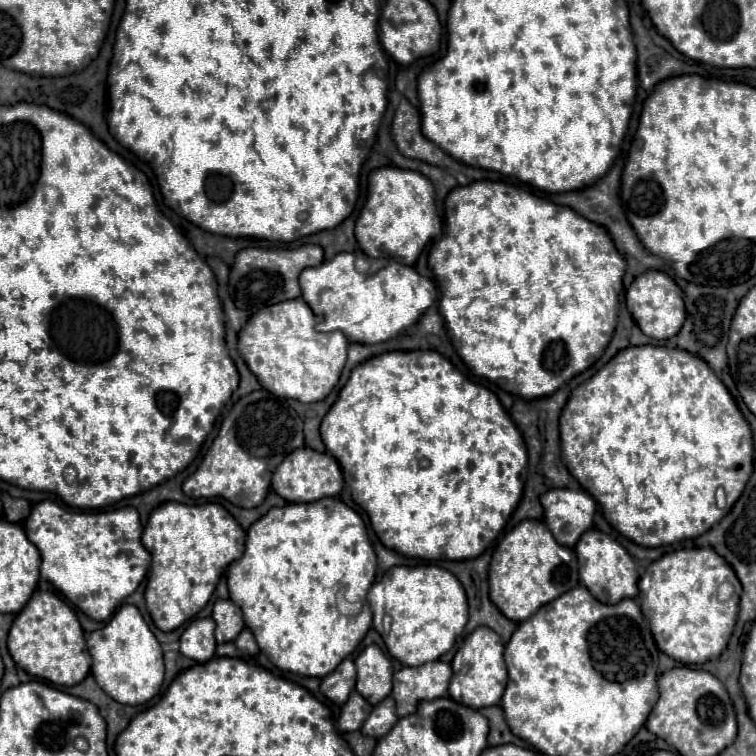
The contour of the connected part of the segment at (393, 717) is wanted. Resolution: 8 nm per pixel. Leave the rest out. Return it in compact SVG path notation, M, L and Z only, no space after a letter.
M387 697L385 701L381 701L373 713L367 717L365 725L361 727L361 731L369 737L383 737L385 733L389 733L389 729L397 723L397 713L395 713L395 701L391 697Z

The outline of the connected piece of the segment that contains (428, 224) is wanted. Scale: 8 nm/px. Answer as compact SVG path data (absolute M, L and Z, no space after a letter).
M399 167L371 171L367 201L355 223L357 245L367 257L391 255L405 265L415 265L423 247L441 233L443 225L435 209L433 185L425 175Z

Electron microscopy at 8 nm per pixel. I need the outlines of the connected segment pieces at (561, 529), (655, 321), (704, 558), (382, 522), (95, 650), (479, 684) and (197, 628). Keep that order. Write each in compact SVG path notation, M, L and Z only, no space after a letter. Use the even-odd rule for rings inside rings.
M553 489L541 495L545 525L565 547L575 547L579 537L593 527L595 501L585 491Z
M645 271L627 289L627 309L631 311L639 329L651 339L671 339L679 333L685 321L685 305L677 283L661 271Z
M679 549L647 567L635 601L649 619L653 639L663 653L683 665L703 665L727 647L739 611L739 595L741 583L721 555L713 549ZM721 583L731 583L735 589L727 601L717 599Z
M391 351L357 365L351 371L351 377L347 385L341 389L337 401L327 411L321 423L321 437L327 447L327 453L335 457L337 463L341 465L343 485L345 477L345 483L351 487L353 501L361 509L365 509L365 513L369 515L371 527L381 539L381 543L405 557L419 557L427 561L439 561L439 559L463 561L463 559L479 557L505 530L507 519L511 517L511 513L515 511L519 499L523 496L523 477L528 473L528 454L517 425L509 419L509 415L501 407L495 393L491 393L483 385L469 383L459 371L453 369L453 365L445 357L433 351Z
M135 605L119 607L103 629L89 633L87 649L93 659L91 675L115 701L123 705L141 705L159 693L163 683L163 651Z
M477 627L459 647L451 661L453 677L449 685L449 695L453 701L461 701L471 709L491 707L501 701L501 695L507 685L507 667L503 661L503 643L501 637L489 627Z
M195 619L181 635L181 653L197 663L207 663L215 655L213 619Z

